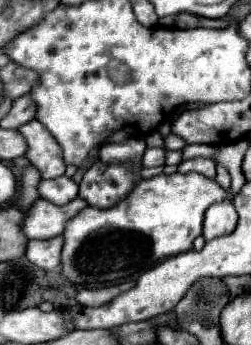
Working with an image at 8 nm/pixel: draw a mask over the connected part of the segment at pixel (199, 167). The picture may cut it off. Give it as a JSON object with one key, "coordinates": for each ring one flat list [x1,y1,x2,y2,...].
{"coordinates":[[192,158,192,160,184,160,178,166,178,172,200,172,208,178,216,176,216,162,210,158]]}

